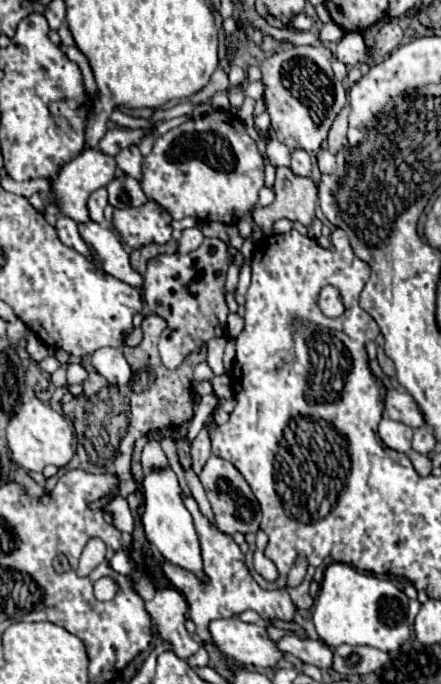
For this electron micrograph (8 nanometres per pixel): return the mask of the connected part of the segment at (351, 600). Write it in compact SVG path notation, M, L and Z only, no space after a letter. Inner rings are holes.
M334 562L326 568L316 598L312 620L318 636L330 646L374 646L382 652L398 650L410 638L408 596L388 580L378 580L372 574L362 574L356 568Z

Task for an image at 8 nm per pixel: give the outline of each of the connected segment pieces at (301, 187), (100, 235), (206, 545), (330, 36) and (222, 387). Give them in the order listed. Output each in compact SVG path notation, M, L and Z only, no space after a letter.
M278 168L274 190L276 200L270 206L252 210L252 220L262 230L262 234L270 236L274 222L282 218L310 226L318 204L316 184L310 178L296 176L288 168Z
M94 220L82 222L82 224L78 224L78 228L80 228L82 240L90 248L98 266L102 266L108 274L116 276L118 280L122 280L130 286L136 286L136 288L144 286L142 274L132 270L124 246L118 240L118 236L114 236L112 230L104 228L102 224L98 224Z
M183 494L183 503L191 513L193 522L196 522L196 530L200 536L200 544L202 544L202 560L204 560L204 572L208 574L208 584L202 584L196 576L190 576L190 572L182 572L182 568L174 568L172 564L164 564L164 574L166 578L186 596L188 600L188 608L192 614L192 622L196 624L196 634L200 636L202 642L212 642L210 640L210 632L208 632L208 624L216 618L224 618L224 616L234 616L234 614L242 614L244 610L256 610L258 614L271 625L272 620L292 620L296 614L294 602L290 600L286 588L282 590L262 590L254 578L250 576L246 562L244 562L244 554L240 552L238 544L232 540L232 536L226 536L222 532L218 532L198 510L198 505L192 496Z
M329 22L323 25L320 31L320 37L327 31L327 41L336 41L343 37L344 31L340 26L336 25L334 22Z
M218 376L218 378L214 378L212 386L214 386L214 392L220 396L222 402L232 396L232 388L230 388L230 378L228 378L228 376Z

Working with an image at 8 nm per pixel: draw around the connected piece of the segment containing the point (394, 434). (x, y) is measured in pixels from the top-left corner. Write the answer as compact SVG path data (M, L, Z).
M382 418L380 426L378 426L378 434L388 448L392 448L396 452L404 452L404 454L410 452L410 440L412 440L410 426L390 420L390 418Z

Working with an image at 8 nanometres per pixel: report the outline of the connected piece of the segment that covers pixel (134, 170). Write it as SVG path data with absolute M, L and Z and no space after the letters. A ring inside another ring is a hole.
M132 144L128 148L122 148L118 152L118 156L116 156L116 164L128 176L134 176L136 180L140 180L140 176L142 176L142 170L140 170L142 168L142 154L140 154L140 150L138 150L136 144Z

